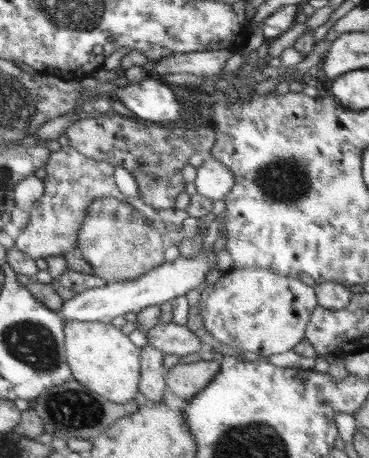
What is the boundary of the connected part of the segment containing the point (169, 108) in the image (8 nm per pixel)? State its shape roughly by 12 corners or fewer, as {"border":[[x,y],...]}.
{"border":[[151,78],[117,88],[142,121],[177,121],[183,102]]}

